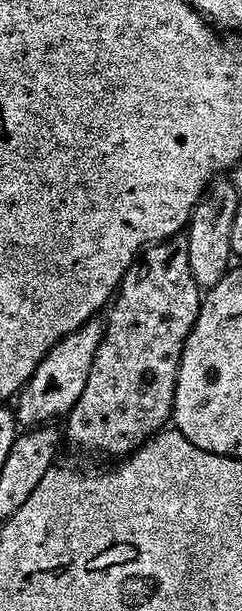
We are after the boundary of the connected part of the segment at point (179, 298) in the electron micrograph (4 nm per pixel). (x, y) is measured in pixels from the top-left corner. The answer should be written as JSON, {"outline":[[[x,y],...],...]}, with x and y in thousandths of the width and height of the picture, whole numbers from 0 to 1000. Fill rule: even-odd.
{"outline":[[[756,385],[653,393],[591,408],[574,424],[529,437],[442,506],[450,511],[430,524],[430,552],[405,566],[405,579],[388,579],[372,619],[355,619],[339,651],[322,651],[273,682],[277,725],[285,720],[364,740],[434,740],[446,746],[512,750],[711,687],[727,614],[744,604],[760,561],[826,512],[831,489],[835,473],[802,462],[802,448],[785,448],[777,396]]]}

